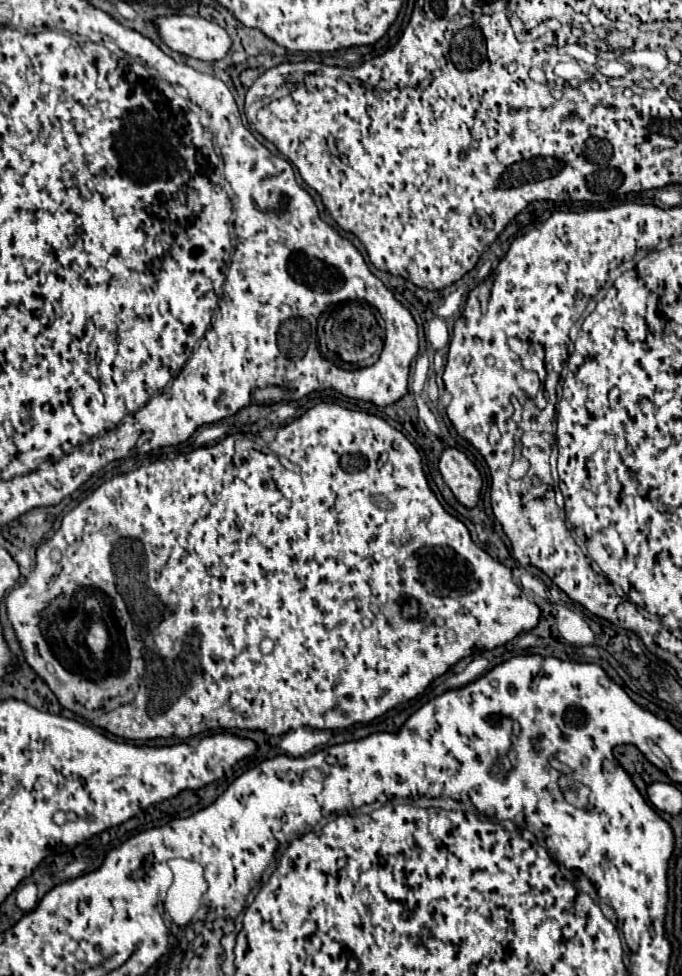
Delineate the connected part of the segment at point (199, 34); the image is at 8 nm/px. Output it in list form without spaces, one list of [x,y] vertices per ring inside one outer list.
[[[177,14],[157,18],[157,26],[161,38],[171,50],[197,60],[221,60],[233,44],[219,24],[205,18]]]

